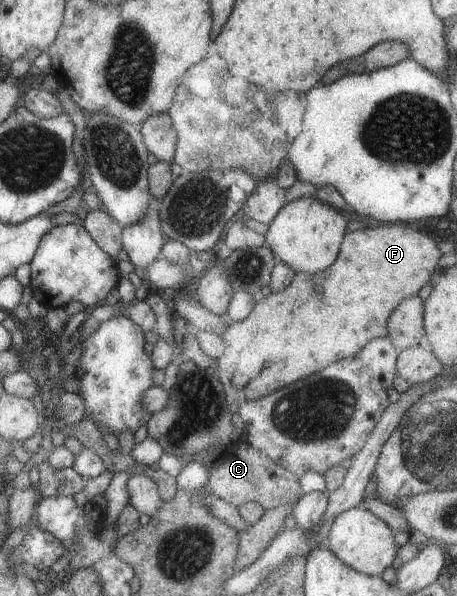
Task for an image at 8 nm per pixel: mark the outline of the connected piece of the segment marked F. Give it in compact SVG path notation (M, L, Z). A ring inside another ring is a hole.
M386 223L375 228L363 228L359 231L347 231L339 248L335 261L322 272L297 272L291 284L285 290L270 292L265 298L257 295L253 298L251 312L243 320L229 321L227 328L221 334L223 353L216 361L215 374L227 372L251 372L251 368L261 370L259 384L253 392L247 394L247 401L259 400L279 388L302 380L307 376L325 368L327 364L343 358L350 358L363 348L363 344L371 338L387 337L387 318L391 310L403 298L418 294L419 290L434 281L437 275L437 260L441 252L437 242L415 228L409 228L403 223Z

